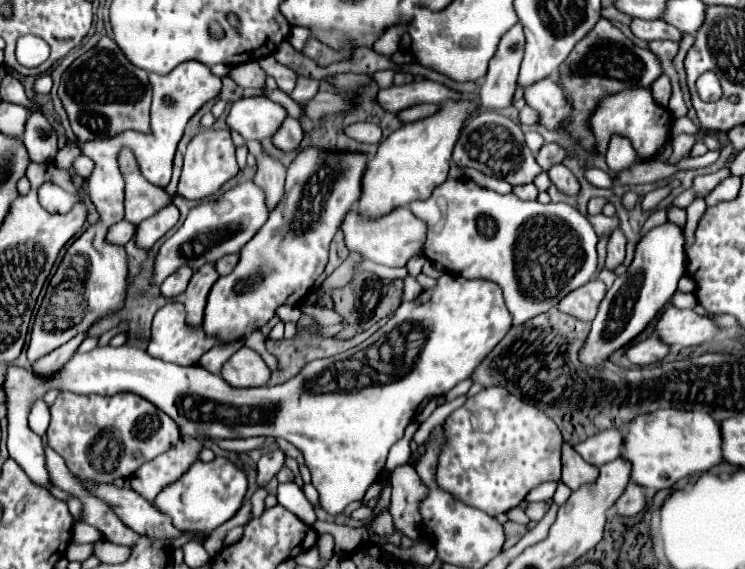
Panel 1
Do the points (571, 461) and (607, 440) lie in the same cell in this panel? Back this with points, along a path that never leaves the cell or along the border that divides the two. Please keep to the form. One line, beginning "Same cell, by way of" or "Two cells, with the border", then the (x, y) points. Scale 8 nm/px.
Two cells, with the border (574, 446), (576, 452), (579, 455), (581, 455), (583, 459), (590, 463), (590, 465), (594, 465), (594, 467), (598, 468)

